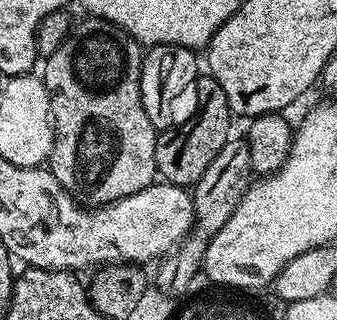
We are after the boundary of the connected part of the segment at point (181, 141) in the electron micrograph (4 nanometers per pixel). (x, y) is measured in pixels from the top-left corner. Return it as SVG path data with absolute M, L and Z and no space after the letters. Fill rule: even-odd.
M211 75L197 76L196 114L192 116L191 121L177 125L174 129L165 129L157 136L157 174L170 185L179 185L181 187L195 186L196 182L202 179L202 175L206 175L206 167L210 167L210 163L214 163L214 155L218 155L218 151L222 151L224 144L230 140L231 133L228 132L232 129L232 121L234 122L234 114L230 103L226 103L226 91L222 91L222 87L218 87L218 83Z

